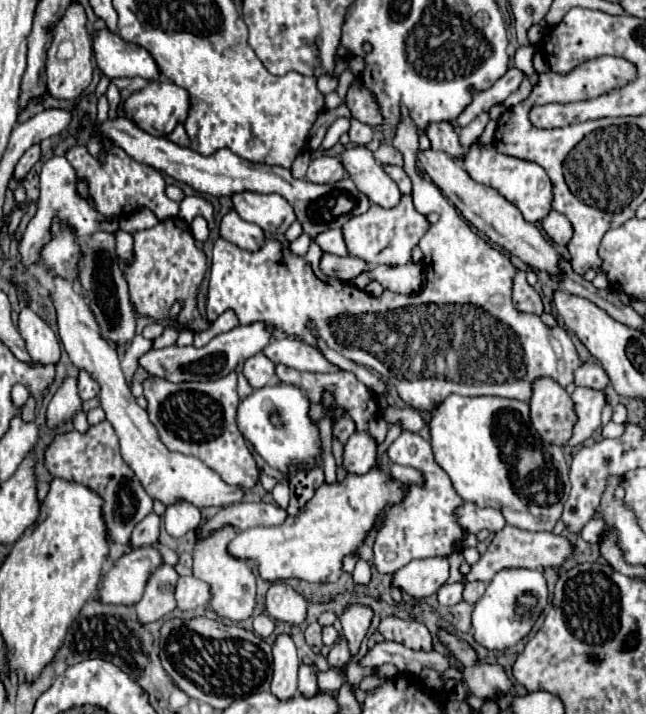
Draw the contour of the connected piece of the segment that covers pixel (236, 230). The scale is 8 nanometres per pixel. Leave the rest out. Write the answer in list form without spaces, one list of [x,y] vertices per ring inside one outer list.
[[[234,209],[222,219],[220,237],[238,245],[240,249],[250,249],[250,251],[258,251],[262,247],[262,241],[266,241],[264,231],[258,225],[244,221]]]

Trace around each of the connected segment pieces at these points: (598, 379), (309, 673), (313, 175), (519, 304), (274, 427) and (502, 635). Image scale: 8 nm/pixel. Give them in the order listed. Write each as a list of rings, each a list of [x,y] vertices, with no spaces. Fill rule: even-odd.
[[[584,361],[574,371],[574,383],[580,387],[592,387],[592,389],[606,389],[608,375],[596,361]]]
[[[300,665],[300,673],[298,673],[298,691],[304,697],[314,697],[318,691],[316,685],[316,665]]]
[[[316,157],[306,173],[306,181],[310,183],[334,183],[344,177],[344,167],[338,157]]]
[[[518,269],[514,275],[514,307],[518,311],[526,311],[534,315],[540,315],[544,311],[540,295],[534,291],[534,287],[528,285],[526,273],[522,269]]]
[[[270,383],[242,399],[238,407],[238,427],[270,467],[280,469],[282,473],[312,471],[322,463],[322,443],[318,423],[308,411],[310,399],[300,387]]]
[[[502,569],[488,583],[486,593],[476,601],[472,613],[474,639],[486,649],[506,649],[526,637],[548,603],[544,573],[538,569]]]

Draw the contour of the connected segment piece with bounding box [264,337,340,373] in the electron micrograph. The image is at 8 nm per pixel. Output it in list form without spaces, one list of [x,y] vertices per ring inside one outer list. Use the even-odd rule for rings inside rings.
[[[290,337],[274,339],[264,349],[264,355],[268,359],[272,359],[274,363],[282,363],[282,365],[288,365],[298,371],[312,371],[312,373],[340,371],[340,367],[330,363],[316,347],[312,347],[304,341],[298,341],[298,339],[290,339]]]

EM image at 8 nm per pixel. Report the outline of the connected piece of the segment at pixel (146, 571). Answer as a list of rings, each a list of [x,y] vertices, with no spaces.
[[[134,547],[130,553],[124,553],[124,555],[116,557],[104,569],[104,577],[102,577],[102,587],[98,591],[98,599],[106,601],[106,603],[114,603],[114,605],[134,605],[134,603],[138,603],[142,599],[144,585],[146,585],[150,573],[158,565],[162,565],[162,557],[152,547]]]

